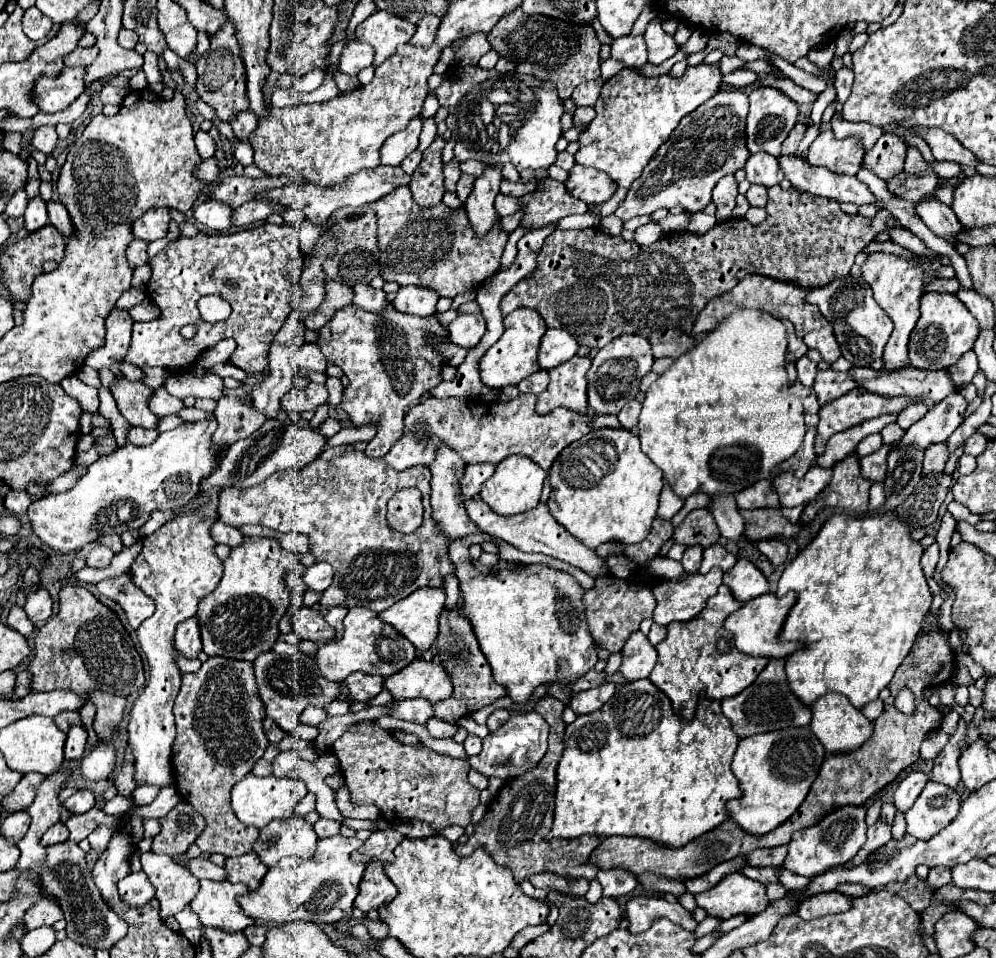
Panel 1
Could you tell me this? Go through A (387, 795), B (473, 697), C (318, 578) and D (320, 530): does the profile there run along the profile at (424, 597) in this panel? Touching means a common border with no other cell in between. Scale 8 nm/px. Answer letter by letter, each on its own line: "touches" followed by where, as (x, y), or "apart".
A: apart
B: touches (438, 628)
C: apart
D: touches (410, 594)

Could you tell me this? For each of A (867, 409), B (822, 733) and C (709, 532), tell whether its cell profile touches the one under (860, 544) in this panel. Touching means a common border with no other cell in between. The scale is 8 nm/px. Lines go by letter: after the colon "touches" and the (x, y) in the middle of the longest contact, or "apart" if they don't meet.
A: apart
B: touches (838, 692)
C: apart

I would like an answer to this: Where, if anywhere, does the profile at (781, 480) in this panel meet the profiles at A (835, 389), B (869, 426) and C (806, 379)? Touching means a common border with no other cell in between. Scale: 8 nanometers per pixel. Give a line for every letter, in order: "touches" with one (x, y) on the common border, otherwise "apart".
A: apart
B: touches (822, 466)
C: apart

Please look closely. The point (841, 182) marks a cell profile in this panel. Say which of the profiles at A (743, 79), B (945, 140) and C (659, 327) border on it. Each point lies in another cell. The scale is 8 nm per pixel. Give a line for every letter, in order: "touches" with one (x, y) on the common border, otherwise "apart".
A: apart
B: apart
C: touches (815, 195)

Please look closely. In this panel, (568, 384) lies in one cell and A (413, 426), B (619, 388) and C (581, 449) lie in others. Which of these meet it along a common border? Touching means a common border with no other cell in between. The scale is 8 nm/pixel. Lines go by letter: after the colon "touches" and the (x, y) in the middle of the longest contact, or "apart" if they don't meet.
A: touches (556, 408)
B: touches (587, 385)
C: apart

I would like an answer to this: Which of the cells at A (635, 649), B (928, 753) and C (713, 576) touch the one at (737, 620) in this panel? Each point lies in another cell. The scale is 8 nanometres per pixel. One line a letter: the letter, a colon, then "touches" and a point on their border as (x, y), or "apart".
A: apart
B: apart
C: apart

